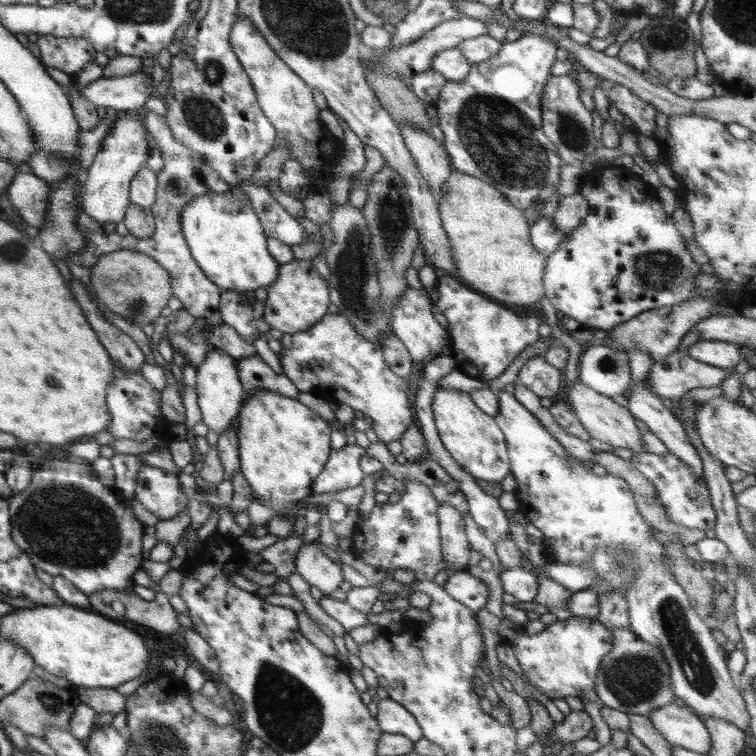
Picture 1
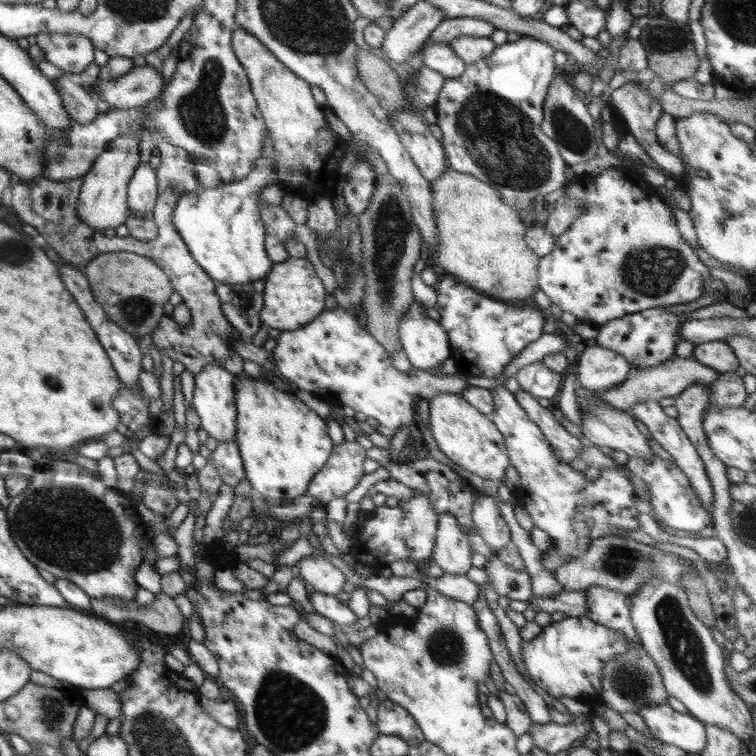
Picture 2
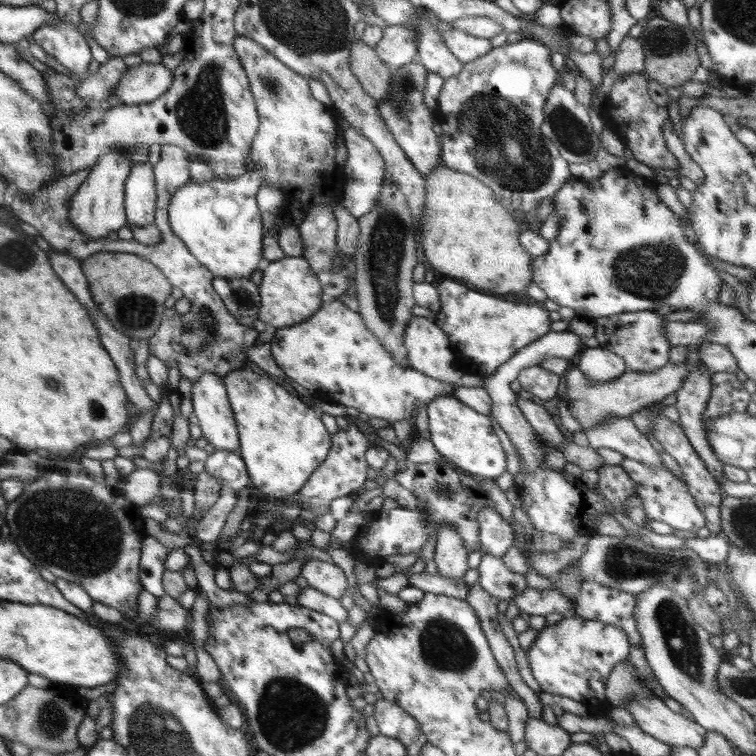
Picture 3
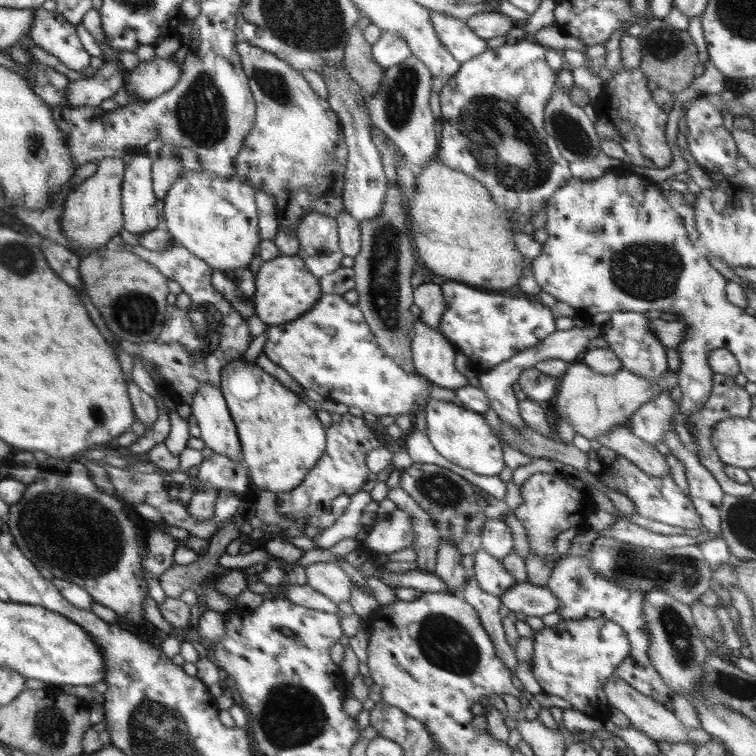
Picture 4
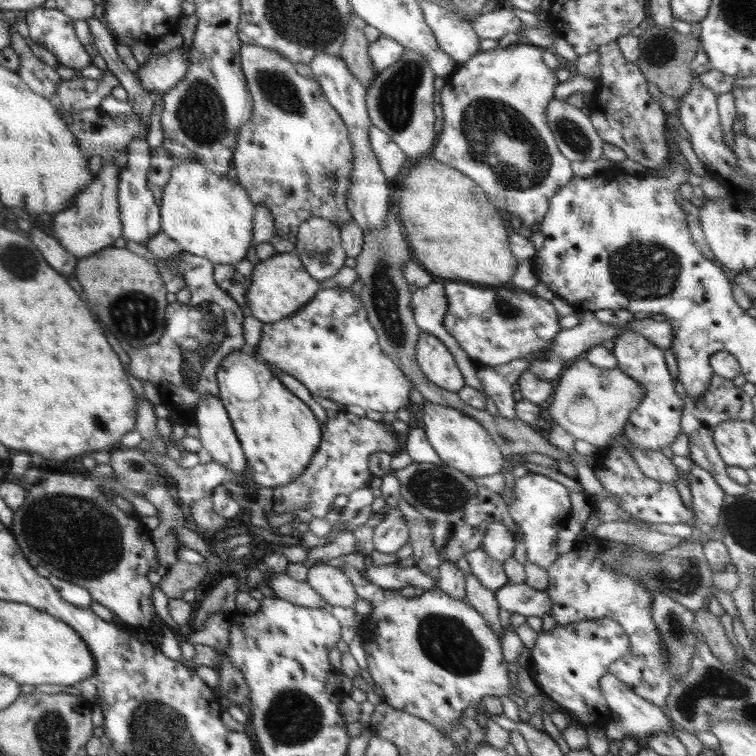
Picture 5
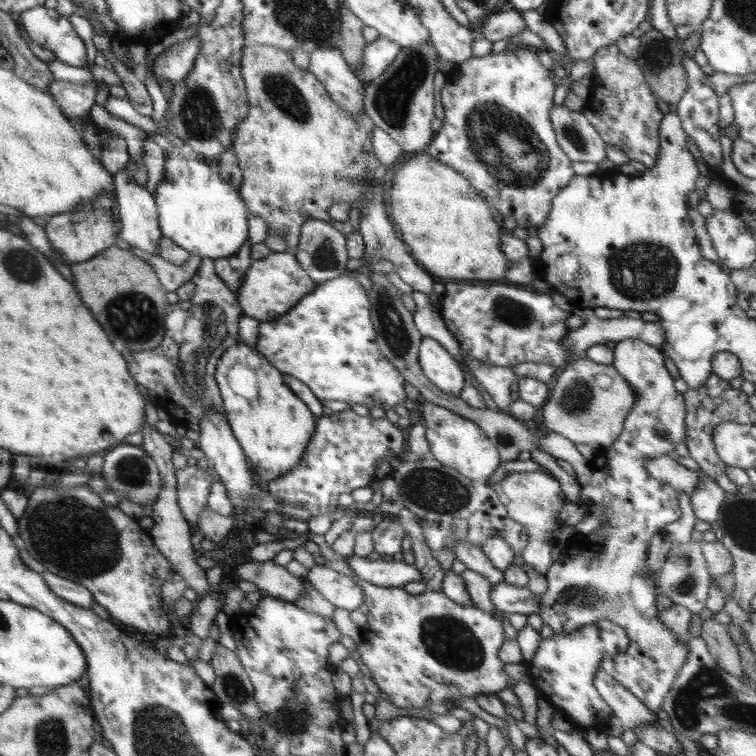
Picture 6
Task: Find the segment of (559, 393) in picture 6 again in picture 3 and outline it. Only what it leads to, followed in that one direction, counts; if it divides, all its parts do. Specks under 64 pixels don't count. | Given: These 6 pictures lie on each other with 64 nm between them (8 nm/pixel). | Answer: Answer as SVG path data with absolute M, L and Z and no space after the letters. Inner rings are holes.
M666 363L661 369L650 373L627 370L616 380L590 384L586 374L579 367L571 366L564 374L566 394L570 404L571 414L579 421L582 431L604 423L608 417L628 417L640 411L643 407L662 401L668 394L677 393L682 388L682 382L690 374L688 363Z

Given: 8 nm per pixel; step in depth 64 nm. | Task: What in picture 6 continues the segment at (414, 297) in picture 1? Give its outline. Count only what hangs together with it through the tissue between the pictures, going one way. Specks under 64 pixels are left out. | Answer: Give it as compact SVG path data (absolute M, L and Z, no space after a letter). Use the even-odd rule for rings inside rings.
M422 337L418 358L423 373L438 389L460 396L466 385L464 372L445 347L433 338Z

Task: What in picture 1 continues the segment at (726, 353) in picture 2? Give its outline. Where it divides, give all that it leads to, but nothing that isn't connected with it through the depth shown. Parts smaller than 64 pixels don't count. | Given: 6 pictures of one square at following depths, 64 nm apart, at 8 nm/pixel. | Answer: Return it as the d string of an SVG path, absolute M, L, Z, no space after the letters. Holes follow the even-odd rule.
M700 339L688 348L687 353L700 362L722 369L734 369L741 360L738 345L723 340Z

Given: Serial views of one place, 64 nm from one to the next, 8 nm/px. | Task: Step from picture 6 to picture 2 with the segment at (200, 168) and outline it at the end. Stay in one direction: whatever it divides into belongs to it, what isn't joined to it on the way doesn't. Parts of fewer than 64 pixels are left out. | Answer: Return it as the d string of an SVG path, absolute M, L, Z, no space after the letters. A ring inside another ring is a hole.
M260 158L248 177L236 182L222 182L216 188L196 188L180 196L174 206L174 227L190 254L206 274L220 284L252 284L266 280L272 264L265 247L264 222L258 210L258 191L278 184L275 161Z

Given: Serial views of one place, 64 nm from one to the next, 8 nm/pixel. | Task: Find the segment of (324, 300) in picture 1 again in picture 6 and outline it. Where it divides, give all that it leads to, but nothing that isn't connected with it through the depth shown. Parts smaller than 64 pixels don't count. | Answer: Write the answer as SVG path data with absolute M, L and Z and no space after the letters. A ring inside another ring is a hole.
M273 251L266 258L252 261L244 272L244 280L240 284L237 299L246 316L258 321L272 322L295 309L306 294L312 294L317 282L300 266L294 253Z

